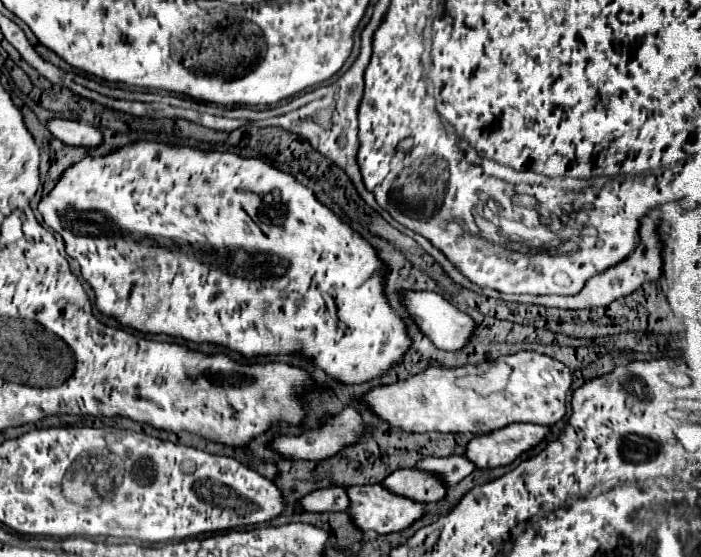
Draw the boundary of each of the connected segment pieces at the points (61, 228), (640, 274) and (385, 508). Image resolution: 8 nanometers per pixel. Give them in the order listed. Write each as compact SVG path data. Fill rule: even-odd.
M140 141L140 143L134 143L134 145L126 145L124 149L116 149L114 153L110 153L110 155L106 155L106 157L96 157L96 159L94 159L94 157L86 157L86 159L82 159L80 163L72 165L70 169L66 169L66 173L64 173L62 179L56 183L56 187L52 189L52 193L46 195L46 197L40 201L38 211L42 213L46 225L52 227L56 233L62 235L64 245L66 245L66 253L68 253L70 257L74 257L74 259L80 263L80 267L82 267L82 277L84 277L84 279L90 283L90 287L94 289L96 307L98 307L104 315L110 315L110 317L118 319L122 325L134 327L134 329L138 329L138 331L144 331L144 333L166 333L166 335L190 339L190 341L194 341L194 343L202 343L202 341L218 343L218 345L226 345L226 347L230 347L232 351L238 351L238 353L242 353L242 355L246 355L246 357L254 357L254 355L278 355L278 353L302 353L302 355L306 355L306 357L316 359L316 363L318 363L320 369L324 369L330 377L334 377L334 379L338 379L338 381L344 381L344 383L364 383L364 381L370 381L370 379L374 379L374 377L380 377L382 373L388 371L388 367L392 367L396 361L400 361L400 357L402 357L402 355L408 351L408 347L410 347L410 337L408 337L408 333L406 333L406 329L404 329L404 323L398 319L398 315L390 309L388 301L384 299L384 293L382 293L384 273L380 271L380 269L382 269L382 261L378 259L374 247L372 247L370 243L366 243L358 233L354 233L354 231L350 229L350 223L348 223L348 221L336 217L330 209L326 209L322 203L318 203L316 197L314 197L314 193L312 193L310 189L302 187L300 183L296 183L296 179L294 179L292 175L282 173L282 171L270 167L268 163L264 163L264 161L260 161L260 159L244 159L244 157L238 157L238 155L234 155L234 153L229 151L210 151L210 153L204 153L204 151L196 149L196 147L170 147L170 145L164 145L164 143ZM234 163L236 163L236 169L238 169L238 163L246 163L248 167L252 167L252 175L248 175L250 171L246 171L246 173L238 173L238 171L236 171L236 173L234 173L234 167L232 167ZM188 203L196 205L196 217L194 217L194 219L192 219L192 217L188 219L188 217L182 213L182 207L188 205Z
M660 209L650 211L642 219L642 225L640 225L640 237L642 237L642 241L640 241L638 249L632 253L632 257L628 257L620 265L616 265L616 267L612 267L612 269L608 269L608 271L592 277L578 295L574 295L574 297L512 295L512 301L516 301L516 303L534 303L534 305L544 305L544 307L560 307L560 309L588 309L588 307L602 307L604 305L604 297L608 297L608 303L612 303L612 301L616 301L620 297L626 297L626 295L634 293L642 283L656 281L662 275L662 243L660 243L658 235L656 235L660 219L662 219L662 211Z
M354 485L346 487L346 495L350 499L350 507L346 513L352 519L352 525L358 527L360 531L376 531L380 535L384 533L394 533L406 529L410 523L420 519L424 515L424 505L416 501L408 501L406 497L396 497L394 493L388 493L382 485Z

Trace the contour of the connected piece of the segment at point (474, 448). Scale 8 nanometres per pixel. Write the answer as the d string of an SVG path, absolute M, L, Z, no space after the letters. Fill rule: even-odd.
M512 423L492 433L476 435L468 441L464 457L468 457L476 469L492 469L512 463L518 455L538 445L548 435L548 427L534 423Z

